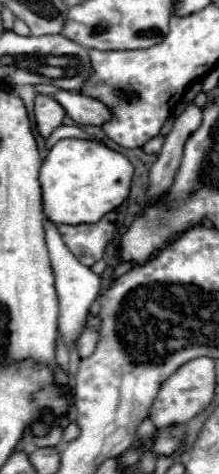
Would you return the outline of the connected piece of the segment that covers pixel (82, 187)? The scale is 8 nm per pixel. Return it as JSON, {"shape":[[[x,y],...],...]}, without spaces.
{"shape":[[[64,138],[54,144],[40,168],[44,214],[54,224],[96,222],[128,198],[132,174],[130,160],[102,142]]]}

